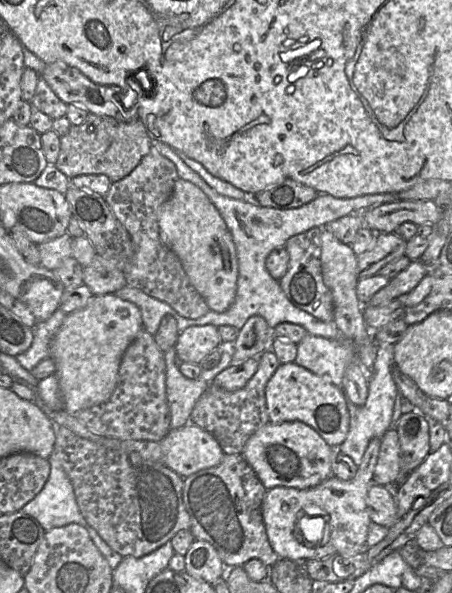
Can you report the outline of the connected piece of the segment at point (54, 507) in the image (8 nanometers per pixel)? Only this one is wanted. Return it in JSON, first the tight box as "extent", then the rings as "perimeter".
{"extent":[22,453,123,569],"perimeter":[[[51,453],[48,460],[50,463],[50,474],[48,480],[42,490],[23,506],[22,511],[34,517],[45,531],[62,527],[70,523],[76,523],[84,527],[88,531],[88,534],[95,546],[109,563],[110,567],[112,569],[116,568],[123,559],[123,556],[110,548],[110,546],[99,536],[96,530],[93,529],[82,516],[76,501],[72,483],[63,470],[60,461],[57,460],[56,453]]]}

